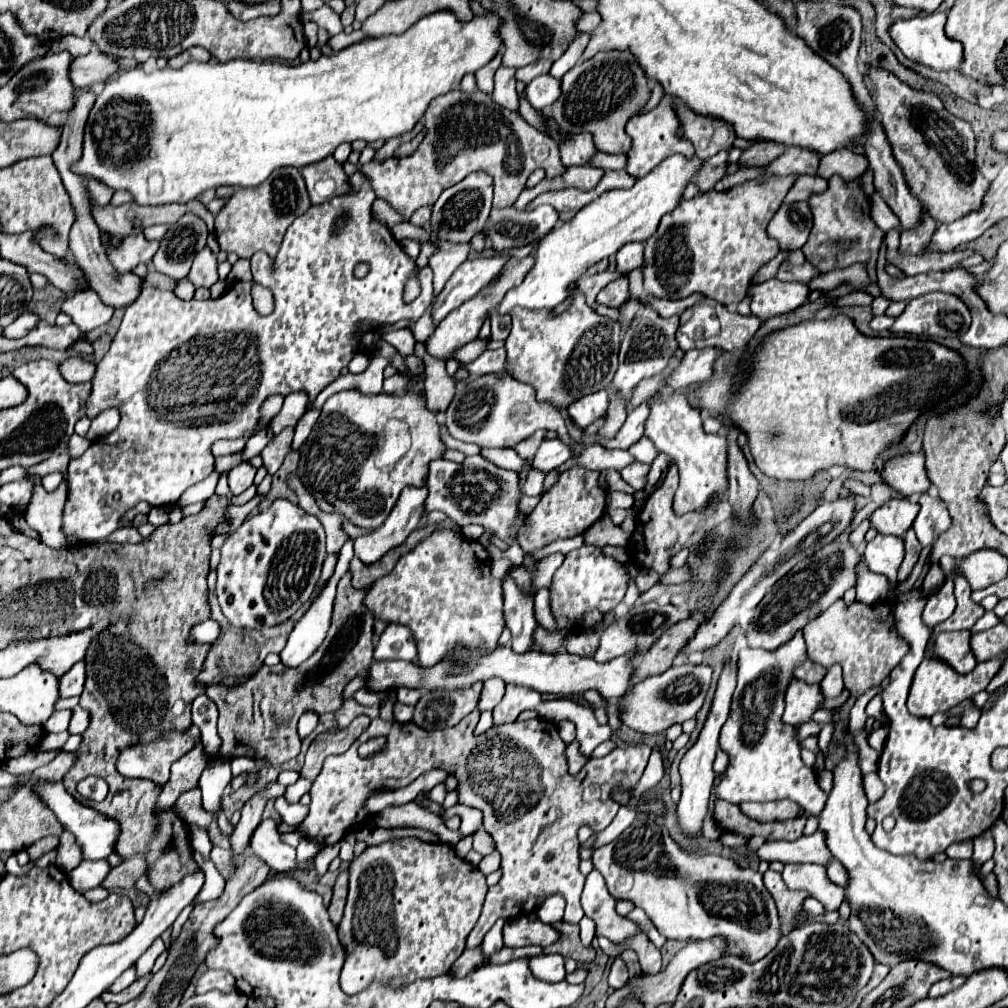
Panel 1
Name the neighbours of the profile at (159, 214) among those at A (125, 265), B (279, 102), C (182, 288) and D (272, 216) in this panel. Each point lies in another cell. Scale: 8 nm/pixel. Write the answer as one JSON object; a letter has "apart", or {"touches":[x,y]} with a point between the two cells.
{"A":{"touches":[133,234]},"B":{"touches":[162,204]},"C":"apart","D":{"touches":[213,224]}}

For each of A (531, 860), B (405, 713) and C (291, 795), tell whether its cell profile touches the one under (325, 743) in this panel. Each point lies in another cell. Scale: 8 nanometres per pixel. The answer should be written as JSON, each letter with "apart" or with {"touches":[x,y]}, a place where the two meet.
{"A":{"touches":[343,752]},"B":"apart","C":{"touches":[306,778]}}

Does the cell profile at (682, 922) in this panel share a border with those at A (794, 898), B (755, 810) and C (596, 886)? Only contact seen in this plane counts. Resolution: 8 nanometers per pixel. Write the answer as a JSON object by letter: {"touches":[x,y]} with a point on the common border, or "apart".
{"A":{"touches":[773,899]},"B":"apart","C":{"touches":[605,884]}}

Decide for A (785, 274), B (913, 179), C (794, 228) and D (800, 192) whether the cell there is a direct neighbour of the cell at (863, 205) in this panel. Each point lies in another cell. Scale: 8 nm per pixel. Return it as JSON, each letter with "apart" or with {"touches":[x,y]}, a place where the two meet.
{"A":{"touches":[809,261]},"B":"apart","C":{"touches":[812,223]},"D":{"touches":[819,192]}}

